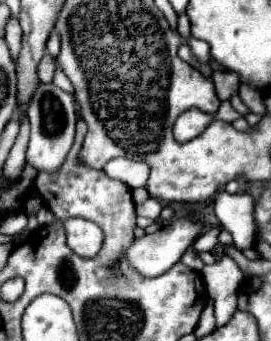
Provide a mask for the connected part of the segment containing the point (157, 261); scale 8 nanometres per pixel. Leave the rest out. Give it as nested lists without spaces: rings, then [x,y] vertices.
[[[178,218],[154,234],[136,238],[128,250],[130,264],[144,276],[160,276],[194,244],[202,234],[202,228],[204,222],[198,218]]]

